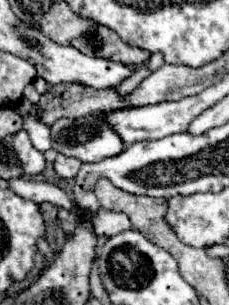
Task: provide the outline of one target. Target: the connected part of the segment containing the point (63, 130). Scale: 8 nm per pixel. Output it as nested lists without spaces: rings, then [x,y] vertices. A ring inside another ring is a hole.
[[[63,118],[51,126],[53,148],[65,156],[79,158],[81,162],[101,162],[123,152],[125,144],[119,134],[109,126],[93,126],[87,118]]]

